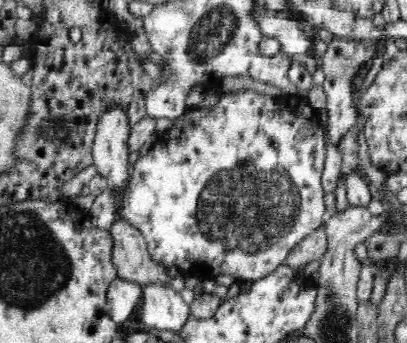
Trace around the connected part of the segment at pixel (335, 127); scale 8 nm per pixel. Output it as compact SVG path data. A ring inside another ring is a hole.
M333 42L328 44L327 52L322 56L319 61L320 67L322 68L325 77L323 89L327 94L327 121L323 128L323 142L326 145L330 142L338 148L339 141L357 124L357 115L359 108L353 106L353 78L357 76L357 72L367 64L367 60L371 60L377 52L377 46L375 44L355 44L355 42Z

